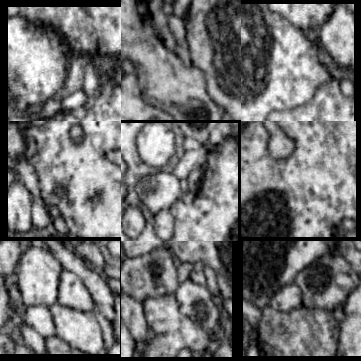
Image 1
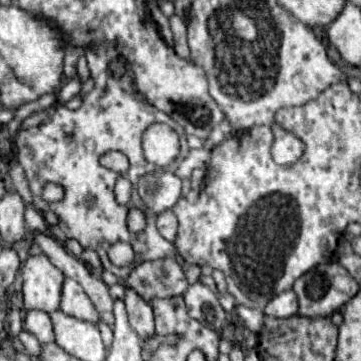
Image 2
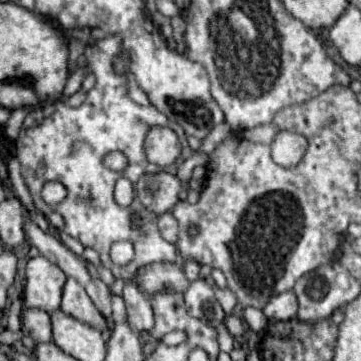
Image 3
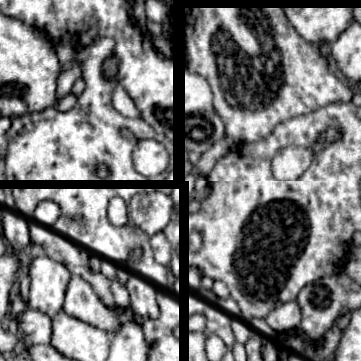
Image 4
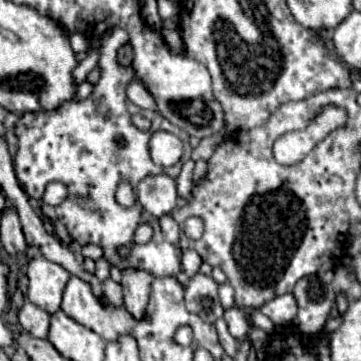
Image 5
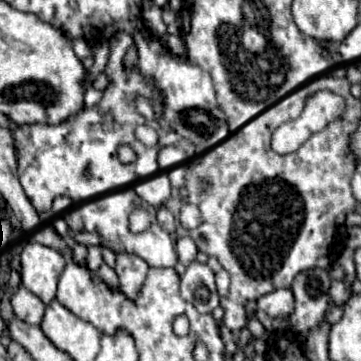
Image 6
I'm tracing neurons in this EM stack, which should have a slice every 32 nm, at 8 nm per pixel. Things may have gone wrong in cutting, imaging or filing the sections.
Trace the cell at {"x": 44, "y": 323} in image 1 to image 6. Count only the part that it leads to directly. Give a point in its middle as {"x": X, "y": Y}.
{"x": 27, "y": 307}

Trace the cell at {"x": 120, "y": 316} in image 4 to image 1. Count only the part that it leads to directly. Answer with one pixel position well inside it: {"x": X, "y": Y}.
{"x": 72, "y": 293}

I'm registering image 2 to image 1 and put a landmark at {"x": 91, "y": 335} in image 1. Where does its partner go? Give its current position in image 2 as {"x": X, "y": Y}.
{"x": 92, "y": 343}

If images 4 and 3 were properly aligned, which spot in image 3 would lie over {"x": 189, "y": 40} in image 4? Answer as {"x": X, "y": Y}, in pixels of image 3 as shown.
{"x": 188, "y": 27}

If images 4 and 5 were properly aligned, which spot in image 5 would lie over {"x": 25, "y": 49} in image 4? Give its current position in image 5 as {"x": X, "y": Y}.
{"x": 39, "y": 39}

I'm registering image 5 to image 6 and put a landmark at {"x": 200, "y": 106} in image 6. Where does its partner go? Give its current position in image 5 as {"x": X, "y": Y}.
{"x": 196, "y": 98}

